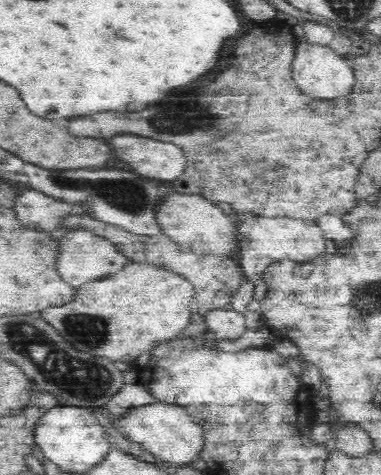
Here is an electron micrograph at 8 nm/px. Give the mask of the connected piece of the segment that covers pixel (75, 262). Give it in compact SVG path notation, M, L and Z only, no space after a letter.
M84 228L68 229L60 239L60 255L57 261L59 274L70 285L81 286L86 281L92 281L116 273L126 265L130 259L124 255L108 238L96 235L93 231Z

